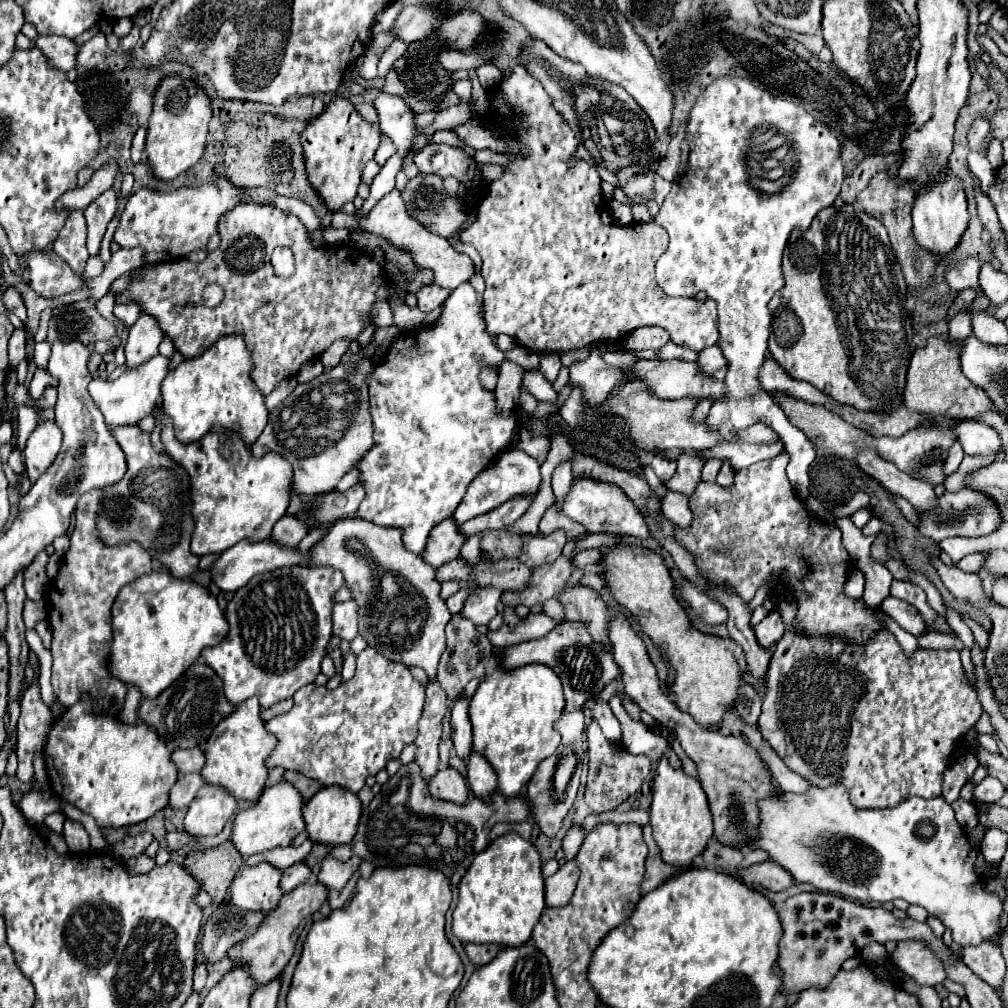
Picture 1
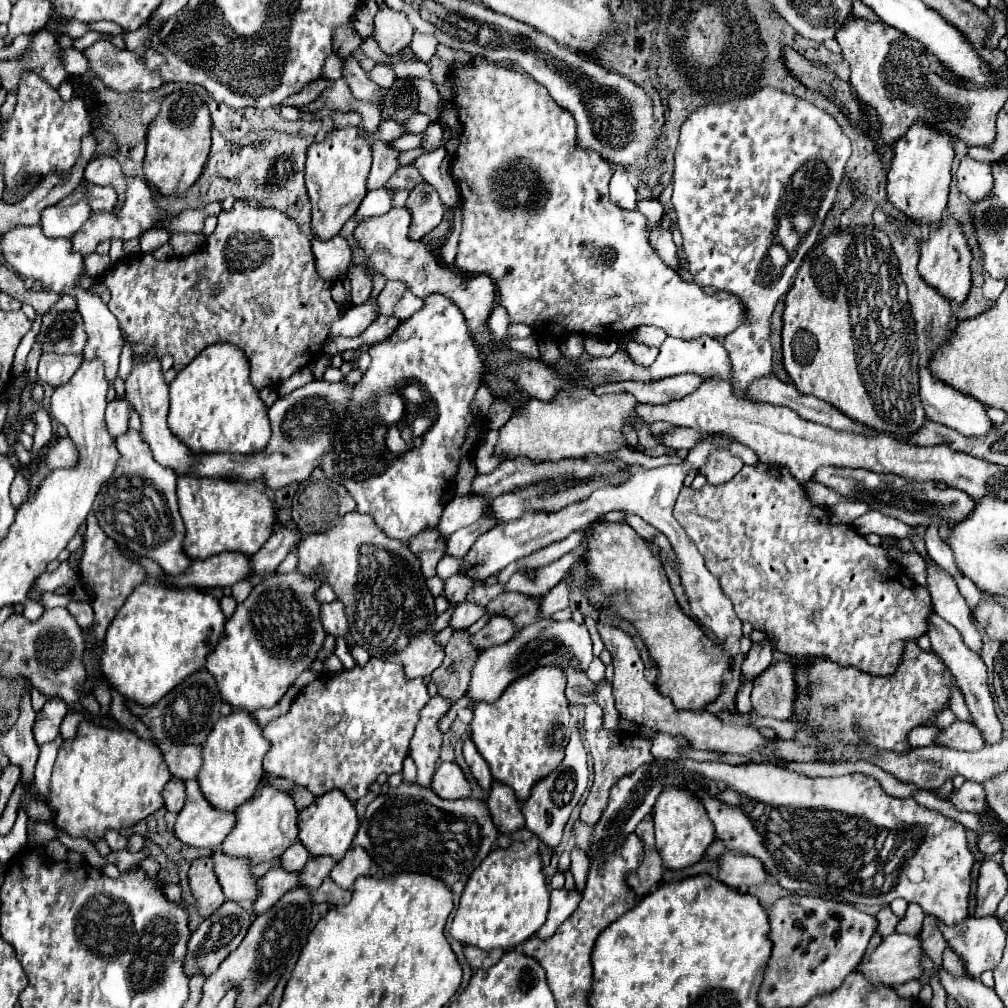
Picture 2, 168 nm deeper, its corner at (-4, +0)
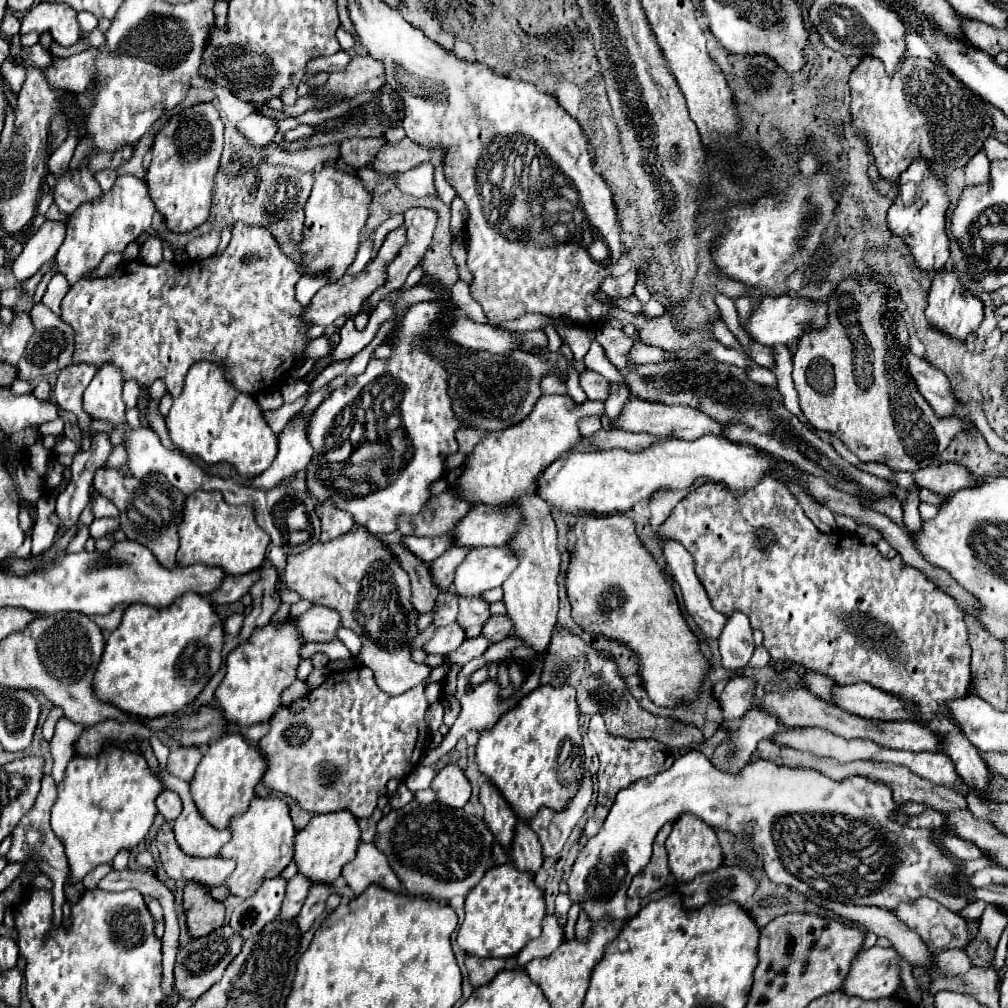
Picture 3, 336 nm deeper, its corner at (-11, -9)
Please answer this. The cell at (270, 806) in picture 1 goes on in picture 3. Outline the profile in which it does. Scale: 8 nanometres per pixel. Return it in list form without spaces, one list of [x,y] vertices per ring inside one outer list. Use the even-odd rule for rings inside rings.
[[[257,797],[251,801],[245,813],[231,819],[229,829],[233,837],[221,849],[219,857],[235,859],[237,867],[231,873],[231,877],[227,877],[227,889],[231,895],[247,899],[259,889],[259,885],[265,879],[277,877],[293,861],[295,827],[289,817],[289,807],[285,801],[281,801],[279,797],[265,797],[265,799]]]

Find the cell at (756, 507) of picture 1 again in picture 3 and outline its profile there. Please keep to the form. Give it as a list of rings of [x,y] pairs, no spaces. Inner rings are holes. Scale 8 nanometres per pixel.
[[[763,479],[757,487],[749,489],[745,495],[739,497],[731,497],[731,493],[723,487],[723,485],[701,485],[695,491],[687,493],[671,511],[671,515],[657,527],[655,531],[657,541],[667,541],[667,539],[675,539],[679,541],[691,555],[695,561],[695,573],[699,577],[699,581],[703,583],[713,609],[717,609],[719,613],[723,613],[725,617],[729,617],[733,611],[741,611],[749,617],[751,627],[753,629],[761,629],[763,631],[763,647],[771,653],[771,661],[785,661],[785,663],[797,663],[809,671],[821,673],[831,677],[837,685],[851,685],[851,683],[871,683],[877,689],[883,689],[885,693],[891,693],[895,697],[899,697],[901,701],[907,701],[913,709],[915,709],[915,723],[923,725],[927,729],[931,729],[933,733],[939,733],[939,737],[943,737],[943,751],[947,753],[947,757],[951,757],[951,761],[955,761],[955,769],[959,773],[959,777],[977,787],[981,793],[987,791],[989,787],[989,773],[987,767],[983,765],[983,759],[979,755],[979,751],[975,749],[975,745],[971,745],[971,741],[963,735],[959,723],[955,723],[947,711],[947,703],[955,701],[955,699],[963,699],[969,695],[969,685],[971,685],[971,671],[969,671],[969,659],[971,659],[971,647],[967,643],[967,627],[965,627],[965,613],[959,609],[959,605],[955,603],[955,599],[951,595],[947,595],[945,591],[941,591],[931,579],[925,577],[923,571],[907,565],[899,555],[895,559],[885,559],[875,545],[865,545],[863,541],[859,541],[853,535],[845,535],[845,533],[821,533],[811,519],[805,515],[803,507],[797,503],[797,499],[789,493],[789,489],[777,481],[777,479]]]

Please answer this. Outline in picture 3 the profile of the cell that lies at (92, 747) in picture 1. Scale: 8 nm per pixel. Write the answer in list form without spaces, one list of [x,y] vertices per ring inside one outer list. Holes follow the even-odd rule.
[[[107,747],[107,751],[99,757],[73,757],[67,767],[67,777],[59,785],[57,803],[51,809],[51,829],[63,843],[71,865],[69,883],[79,883],[97,865],[111,863],[119,851],[131,851],[133,847],[137,847],[157,815],[155,799],[161,791],[161,781],[151,773],[141,753],[121,753],[119,749]]]

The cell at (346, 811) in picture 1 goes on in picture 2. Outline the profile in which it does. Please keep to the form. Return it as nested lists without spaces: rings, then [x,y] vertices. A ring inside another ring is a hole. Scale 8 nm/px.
[[[330,790],[324,796],[318,796],[306,810],[300,812],[298,840],[308,848],[308,852],[312,856],[332,856],[334,860],[342,860],[342,856],[352,846],[358,824],[360,824],[360,820],[356,816],[354,802],[350,802],[344,796],[344,792]]]

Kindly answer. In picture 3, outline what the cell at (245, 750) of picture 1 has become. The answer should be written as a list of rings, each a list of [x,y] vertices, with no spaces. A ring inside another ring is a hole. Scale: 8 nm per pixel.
[[[231,733],[219,737],[215,745],[209,745],[199,769],[195,771],[195,779],[191,779],[191,797],[195,807],[217,829],[227,829],[231,817],[241,815],[251,799],[255,797],[255,785],[261,781],[265,771],[265,759],[257,753],[241,735]]]

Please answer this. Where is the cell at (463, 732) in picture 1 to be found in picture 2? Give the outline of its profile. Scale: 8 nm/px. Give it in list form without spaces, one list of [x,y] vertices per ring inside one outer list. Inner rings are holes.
[[[466,738],[466,740],[464,740],[462,756],[464,756],[466,764],[470,766],[470,772],[472,772],[472,776],[476,778],[476,782],[478,782],[484,790],[488,790],[488,786],[492,784],[492,776],[490,776],[490,770],[488,770],[486,760],[478,754],[476,746],[472,744],[472,738]]]

